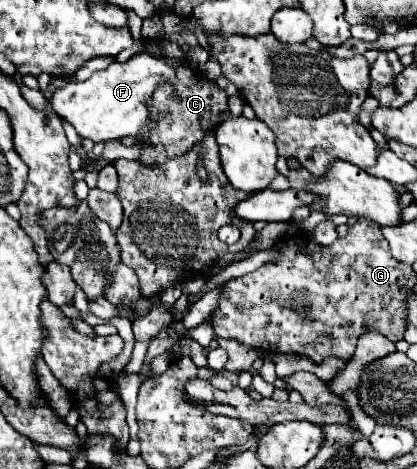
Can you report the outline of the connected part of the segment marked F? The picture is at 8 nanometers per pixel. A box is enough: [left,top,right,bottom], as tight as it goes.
[50,53,174,141]

